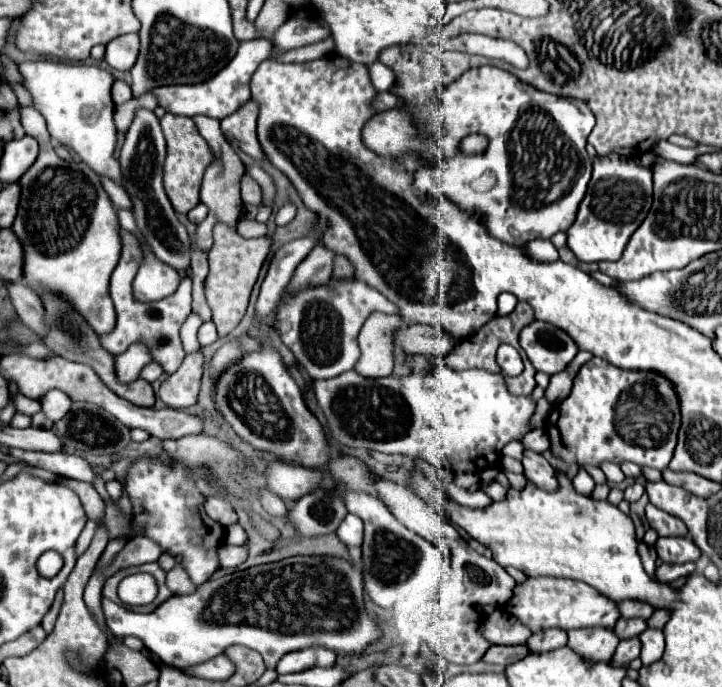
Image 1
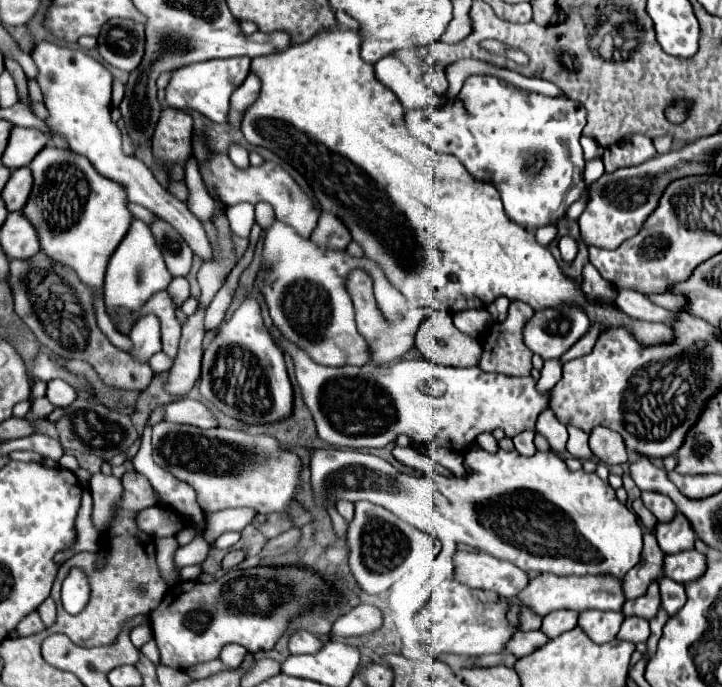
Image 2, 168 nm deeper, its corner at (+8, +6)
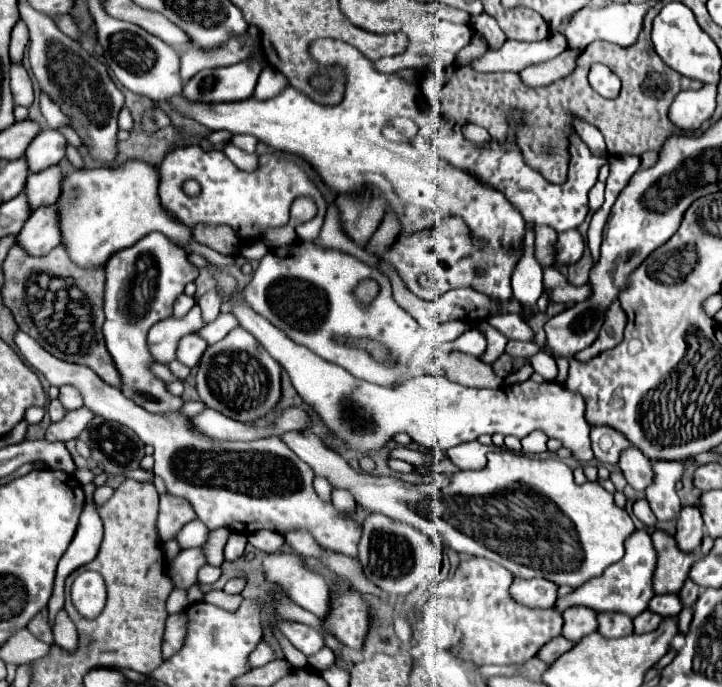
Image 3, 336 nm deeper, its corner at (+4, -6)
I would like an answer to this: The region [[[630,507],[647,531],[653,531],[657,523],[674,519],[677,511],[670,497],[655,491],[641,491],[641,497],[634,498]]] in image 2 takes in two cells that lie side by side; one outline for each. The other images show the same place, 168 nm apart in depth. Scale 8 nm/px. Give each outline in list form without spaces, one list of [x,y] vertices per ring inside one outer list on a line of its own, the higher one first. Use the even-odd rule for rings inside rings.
[[[641,491],[641,500],[644,506],[656,516],[658,523],[674,519],[677,508],[674,501],[666,494],[655,491]]]
[[[641,497],[634,498],[632,500],[632,505],[630,506],[631,510],[636,513],[637,517],[639,517],[639,521],[641,525],[647,531],[653,531],[657,526],[658,520],[646,506],[643,504],[643,500]]]

